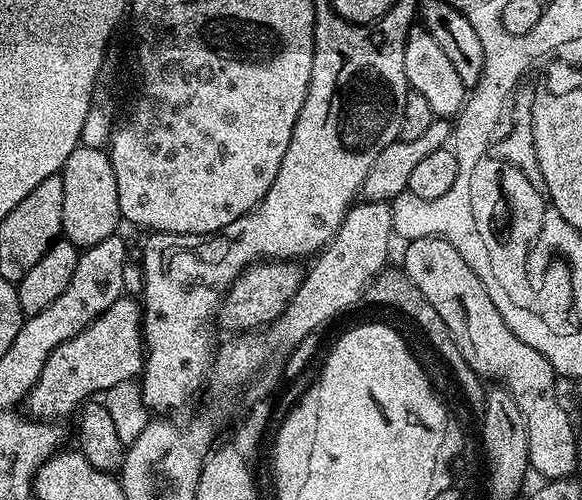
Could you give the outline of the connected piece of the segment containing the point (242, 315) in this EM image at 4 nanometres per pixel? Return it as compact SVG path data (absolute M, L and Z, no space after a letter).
M256 262L236 278L221 306L219 322L235 334L253 332L274 323L290 304L301 283L301 272L291 262Z

